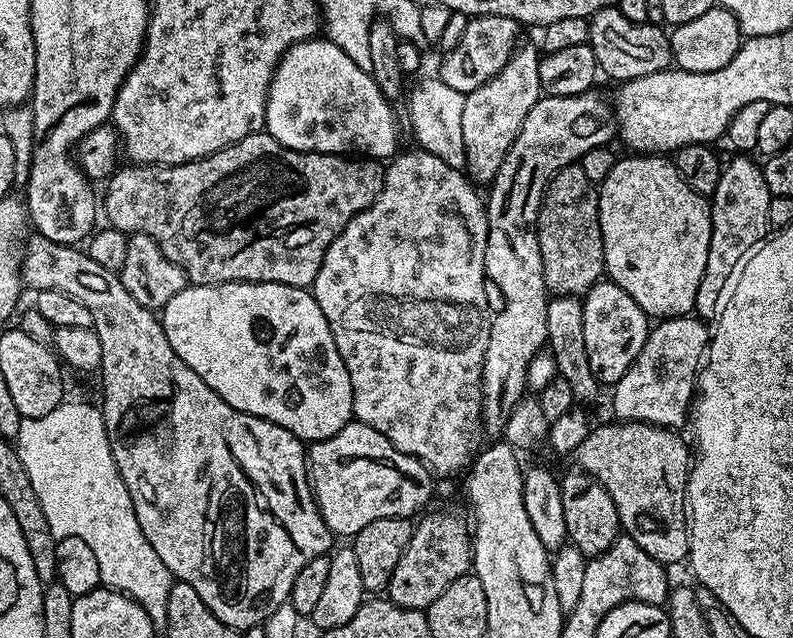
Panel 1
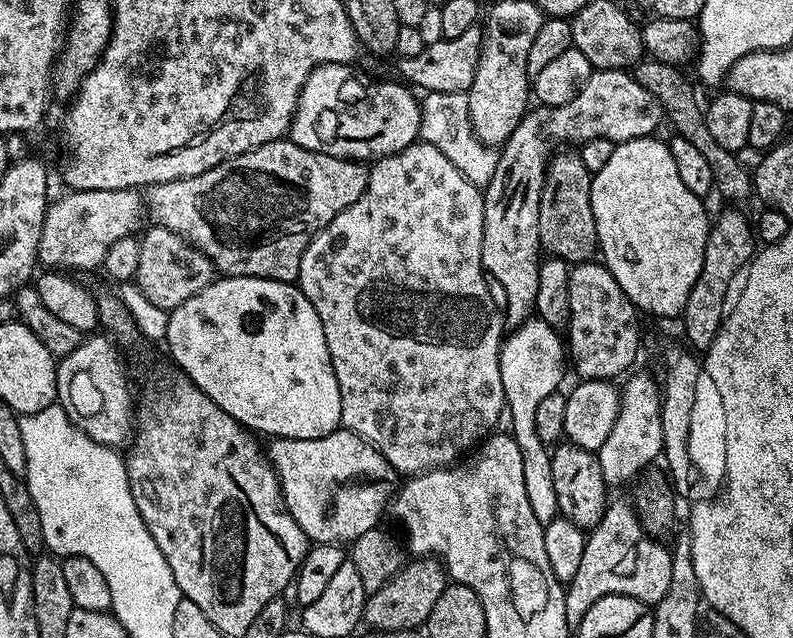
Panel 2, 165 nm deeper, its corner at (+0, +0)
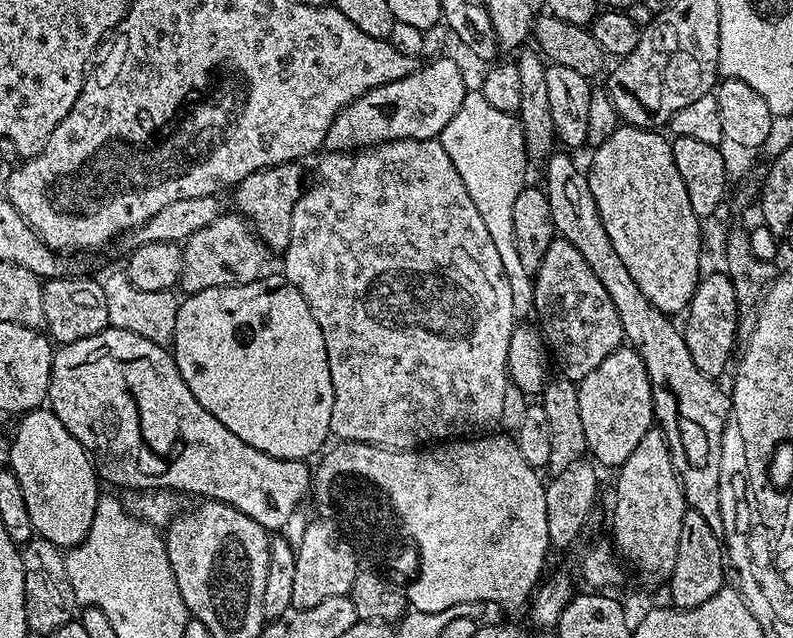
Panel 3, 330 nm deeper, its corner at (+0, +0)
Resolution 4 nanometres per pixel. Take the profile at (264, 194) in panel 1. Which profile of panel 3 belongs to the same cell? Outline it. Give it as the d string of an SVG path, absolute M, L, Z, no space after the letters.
M296 162L275 164L273 168L263 168L239 180L235 185L235 211L254 229L265 249L283 253L288 246L294 206L302 195L300 188L300 167Z

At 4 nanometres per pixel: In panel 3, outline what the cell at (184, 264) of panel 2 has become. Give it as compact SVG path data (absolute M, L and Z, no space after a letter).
M221 214L210 226L202 226L183 241L180 253L178 288L181 293L191 294L207 288L230 284L249 284L257 279L264 268L266 249L255 231L239 215Z

